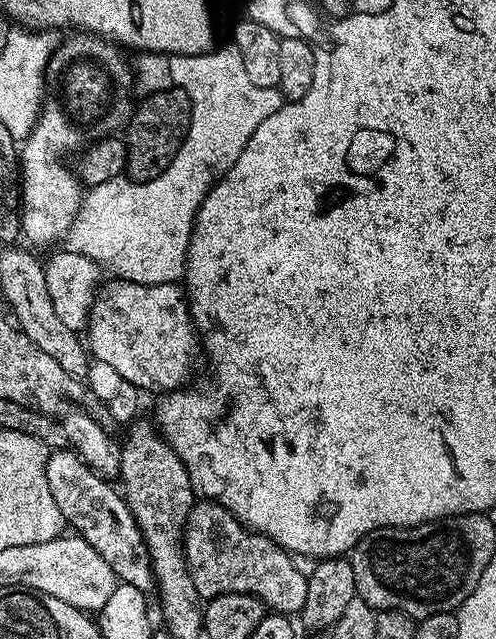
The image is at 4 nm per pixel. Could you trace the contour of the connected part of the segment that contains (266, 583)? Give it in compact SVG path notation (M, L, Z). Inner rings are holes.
M200 500L192 507L187 524L183 527L183 554L189 567L189 575L193 579L193 587L197 587L200 599L210 599L222 593L240 593L261 599L261 603L267 606L268 610L277 613L299 615L303 612L307 575L297 571L292 556L286 550L273 544L263 534L247 528L216 501Z

